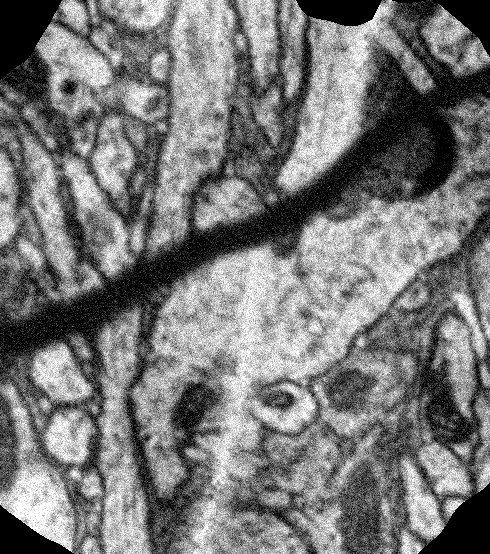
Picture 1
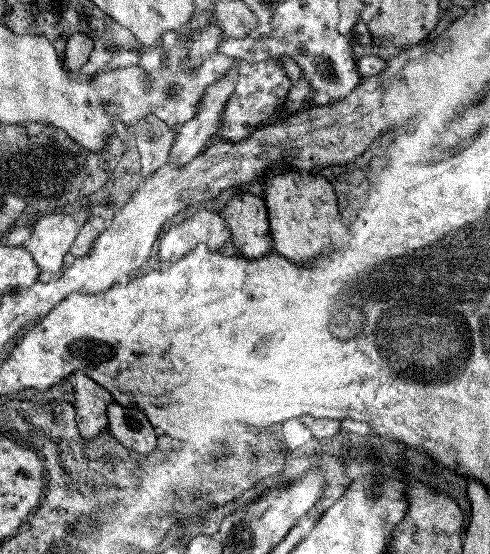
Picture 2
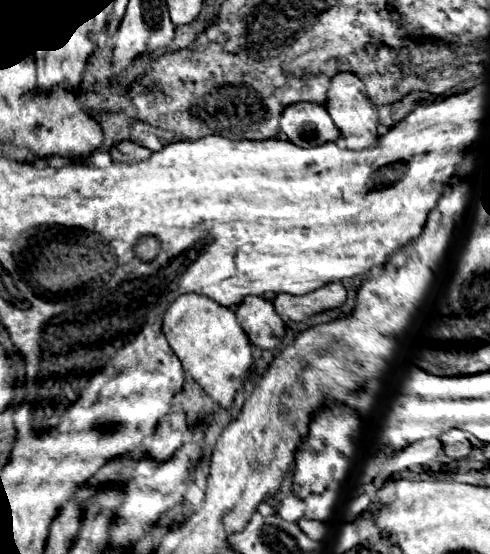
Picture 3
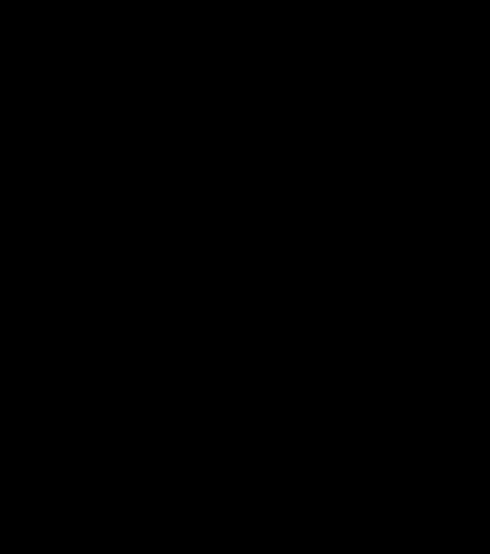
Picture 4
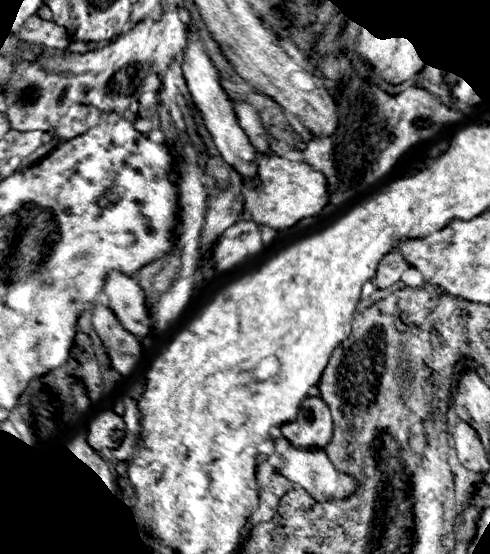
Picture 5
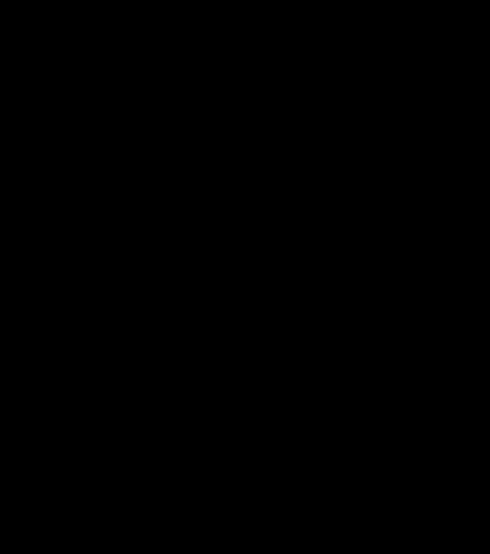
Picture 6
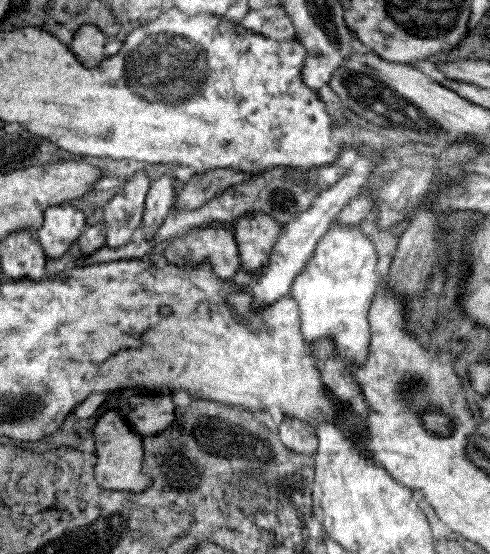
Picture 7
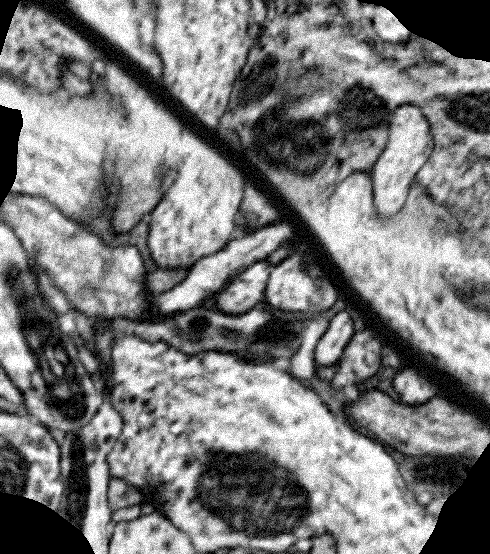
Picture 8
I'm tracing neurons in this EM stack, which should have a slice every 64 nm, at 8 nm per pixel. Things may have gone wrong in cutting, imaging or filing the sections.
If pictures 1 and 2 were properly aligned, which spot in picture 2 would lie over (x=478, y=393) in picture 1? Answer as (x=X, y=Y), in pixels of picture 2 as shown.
(x=286, y=528)

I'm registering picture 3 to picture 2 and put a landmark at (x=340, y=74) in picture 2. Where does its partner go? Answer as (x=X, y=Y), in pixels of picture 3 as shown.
(x=265, y=543)

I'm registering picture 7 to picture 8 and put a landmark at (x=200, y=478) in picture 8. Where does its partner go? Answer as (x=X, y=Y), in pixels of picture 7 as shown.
(x=206, y=61)

